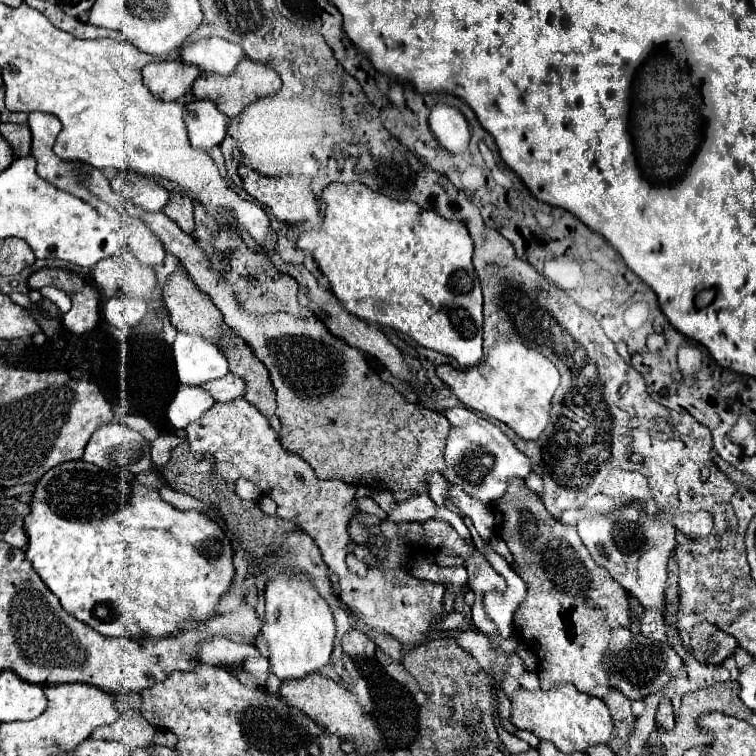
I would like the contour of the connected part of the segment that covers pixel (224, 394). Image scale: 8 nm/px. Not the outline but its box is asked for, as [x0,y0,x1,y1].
[201,373,245,401]

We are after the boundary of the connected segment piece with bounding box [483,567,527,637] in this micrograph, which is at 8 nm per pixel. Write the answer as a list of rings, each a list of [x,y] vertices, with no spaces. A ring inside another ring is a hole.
[[[509,567],[501,571],[501,575],[507,581],[507,591],[505,593],[491,593],[485,595],[485,611],[487,615],[495,621],[497,631],[501,637],[509,637],[513,633],[513,615],[519,609],[519,605],[525,599],[525,583],[523,579]]]

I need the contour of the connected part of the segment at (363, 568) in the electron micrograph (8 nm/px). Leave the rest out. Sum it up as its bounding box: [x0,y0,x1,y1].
[347,553,369,577]

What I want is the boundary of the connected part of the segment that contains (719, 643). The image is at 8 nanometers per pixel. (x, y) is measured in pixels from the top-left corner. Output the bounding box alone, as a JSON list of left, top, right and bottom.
[689,623,737,665]

